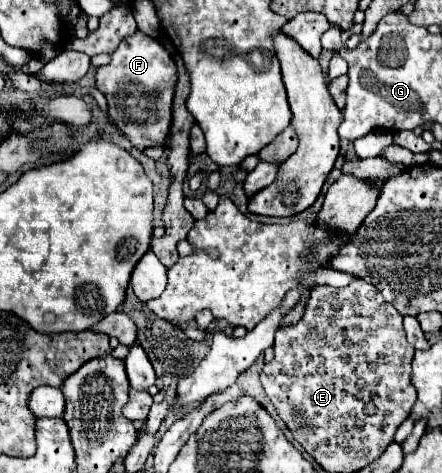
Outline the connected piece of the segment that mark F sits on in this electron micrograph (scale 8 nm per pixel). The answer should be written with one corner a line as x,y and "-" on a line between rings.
143,32
127,36
127,40
123,40
119,48
111,54
111,62
107,66
101,66
101,72
97,74
97,88
99,92
105,94
109,102
109,116
113,124
139,150
155,144
161,146
167,144
175,82
177,82
175,62
157,40

